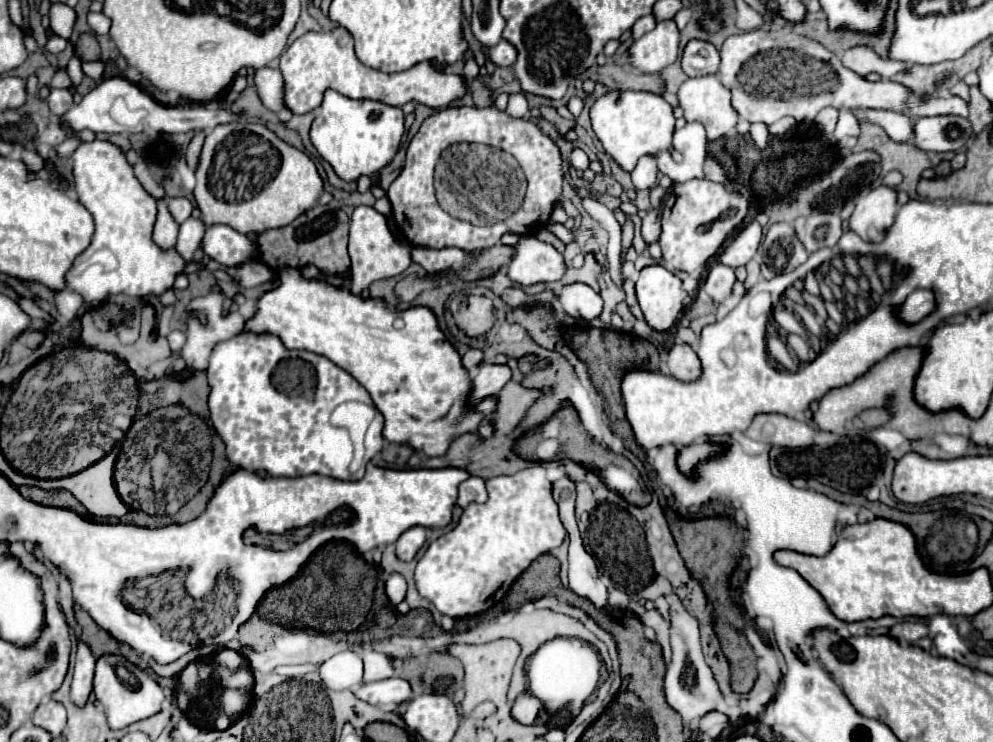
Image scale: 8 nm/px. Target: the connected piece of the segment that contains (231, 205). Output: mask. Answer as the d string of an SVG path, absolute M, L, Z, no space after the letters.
M232 121L226 125L218 125L206 133L206 143L200 155L196 179L198 185L194 189L194 197L206 225L222 223L246 235L286 227L298 215L314 207L320 199L320 193L324 191L322 177L318 175L314 161L304 151L284 143L268 127L248 121Z

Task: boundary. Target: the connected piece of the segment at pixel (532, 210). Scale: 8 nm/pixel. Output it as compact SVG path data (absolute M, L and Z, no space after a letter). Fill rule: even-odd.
M494 105L478 109L478 107L448 107L434 115L430 115L420 131L412 137L408 151L406 151L406 165L400 171L398 179L388 189L388 199L392 203L394 221L400 225L406 239L416 247L458 247L464 251L480 251L486 247L494 247L500 243L502 235L516 233L516 235L534 235L538 229L546 225L550 219L552 209L562 201L562 183L564 183L564 169L562 169L562 155L552 141L538 125L530 119L514 119L506 111L498 111ZM462 141L476 141L490 147L498 147L508 151L522 167L528 179L528 191L524 197L524 205L508 219L492 225L492 227L476 227L472 223L460 221L450 217L434 197L434 167L440 153L452 145Z

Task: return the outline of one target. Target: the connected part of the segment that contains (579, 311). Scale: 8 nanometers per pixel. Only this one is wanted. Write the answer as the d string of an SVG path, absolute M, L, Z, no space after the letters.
M586 283L564 285L556 293L556 297L564 307L564 311L574 319L584 319L586 323L590 323L594 317L600 317L602 297Z

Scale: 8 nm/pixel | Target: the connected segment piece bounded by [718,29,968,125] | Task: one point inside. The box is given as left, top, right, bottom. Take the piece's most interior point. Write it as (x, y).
(771, 74)

